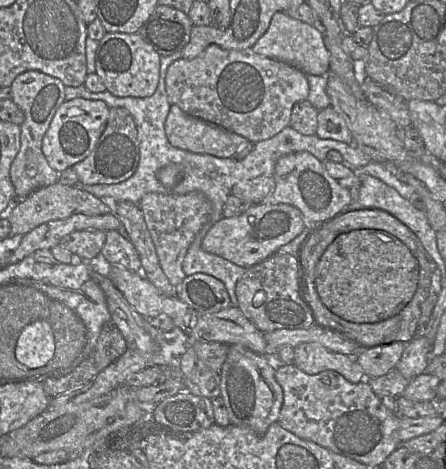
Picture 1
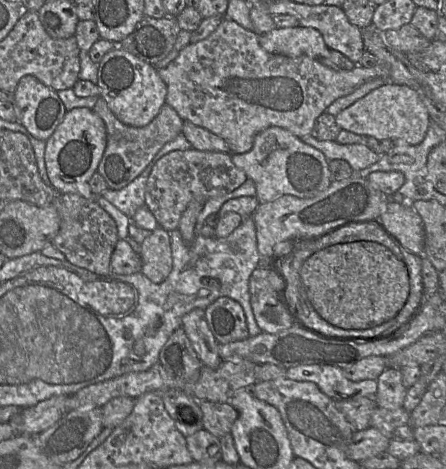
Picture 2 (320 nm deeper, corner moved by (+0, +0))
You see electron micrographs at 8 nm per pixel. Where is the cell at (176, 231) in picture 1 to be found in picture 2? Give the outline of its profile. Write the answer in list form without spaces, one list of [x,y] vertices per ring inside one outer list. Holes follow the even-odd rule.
[[[195,308],[182,317],[181,327],[189,338],[193,349],[203,366],[211,369],[218,368],[223,360],[219,355],[219,343],[210,331],[205,312]]]

